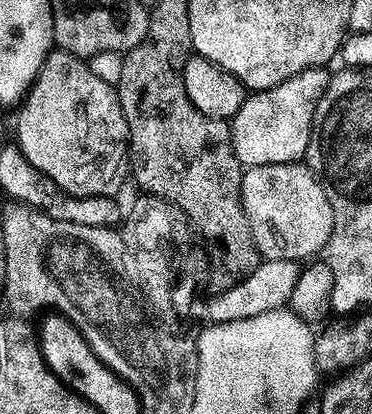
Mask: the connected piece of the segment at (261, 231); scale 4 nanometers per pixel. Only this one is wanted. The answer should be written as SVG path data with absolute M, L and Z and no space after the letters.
M307 163L245 167L240 204L263 259L304 262L327 249L334 210L330 210L330 198L326 198L326 190L322 190L320 180L308 169Z

